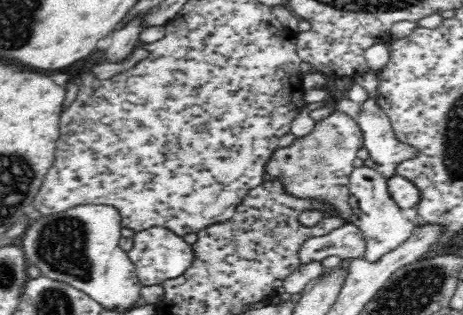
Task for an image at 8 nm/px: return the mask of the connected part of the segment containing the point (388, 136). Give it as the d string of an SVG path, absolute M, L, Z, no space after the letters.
M368 95L360 104L353 119L362 131L363 147L378 164L377 170L385 178L395 175L397 164L415 156L415 149L397 140L387 113L377 103L376 96Z

